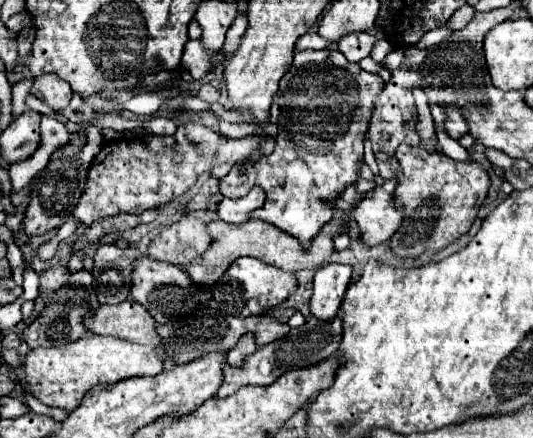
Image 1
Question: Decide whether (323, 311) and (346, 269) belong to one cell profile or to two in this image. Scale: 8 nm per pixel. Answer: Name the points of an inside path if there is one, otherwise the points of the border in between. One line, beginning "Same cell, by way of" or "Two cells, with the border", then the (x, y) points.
Same cell, by way of (317, 308), (332, 268)

